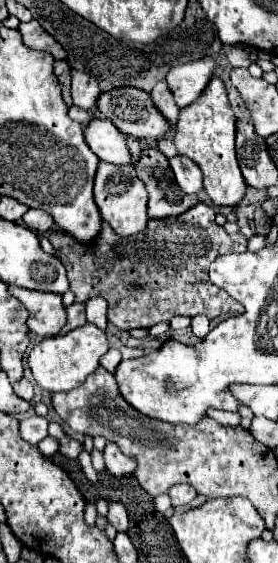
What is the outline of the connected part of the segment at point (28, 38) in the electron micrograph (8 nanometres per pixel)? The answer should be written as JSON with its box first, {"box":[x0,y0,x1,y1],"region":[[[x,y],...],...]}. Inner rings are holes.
{"box":[18,20,66,60],"region":[[[36,20],[20,24],[18,30],[20,30],[26,46],[50,52],[56,60],[66,60],[66,50],[62,50],[62,46],[58,42],[54,42],[54,38],[50,38],[50,34],[46,34],[46,30]]]}

